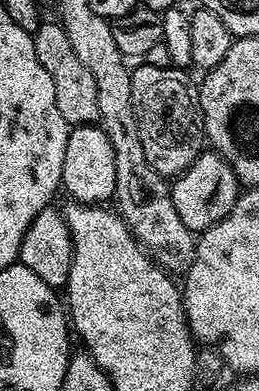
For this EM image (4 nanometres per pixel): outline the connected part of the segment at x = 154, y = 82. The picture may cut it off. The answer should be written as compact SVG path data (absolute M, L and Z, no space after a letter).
M138 64L138 69L131 72L131 103L135 107L135 123L139 123L139 140L143 142L143 152L147 154L147 163L159 171L167 179L180 177L191 163L203 151L206 144L205 124L201 118L201 103L198 90L189 82L189 73L176 67L164 69L163 67L151 67L150 65Z

